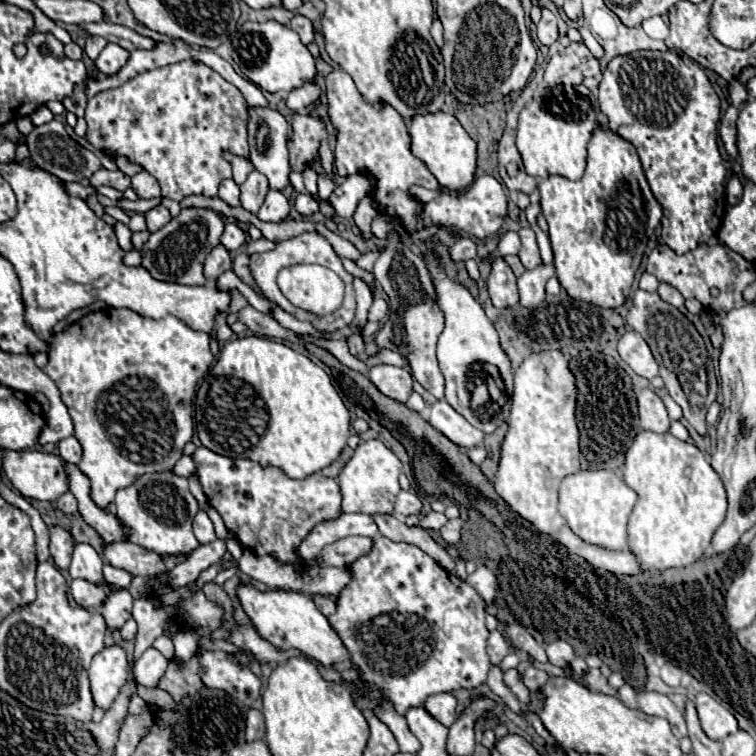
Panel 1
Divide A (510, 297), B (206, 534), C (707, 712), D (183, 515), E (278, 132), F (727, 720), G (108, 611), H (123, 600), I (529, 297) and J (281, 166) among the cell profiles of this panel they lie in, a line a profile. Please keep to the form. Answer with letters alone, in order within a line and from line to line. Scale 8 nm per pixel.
A
B
C F
D
E J
G H
I

